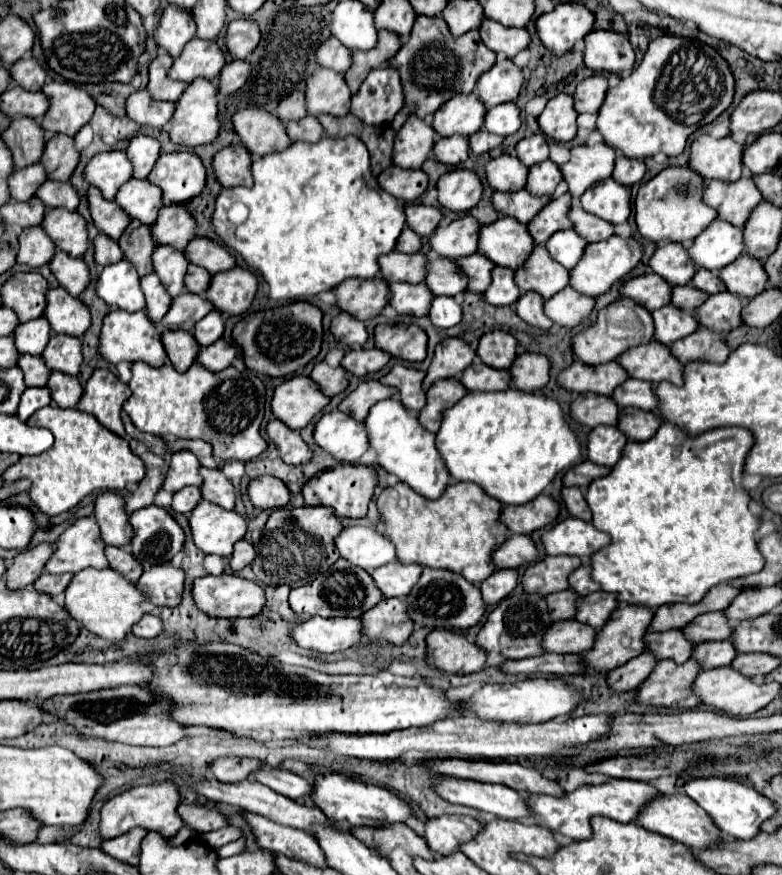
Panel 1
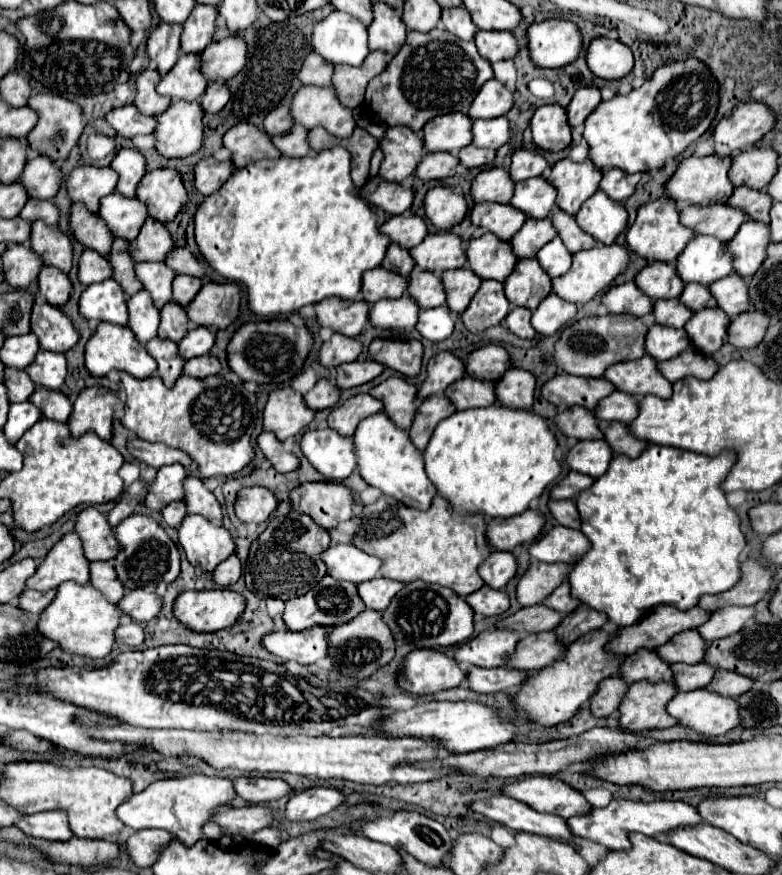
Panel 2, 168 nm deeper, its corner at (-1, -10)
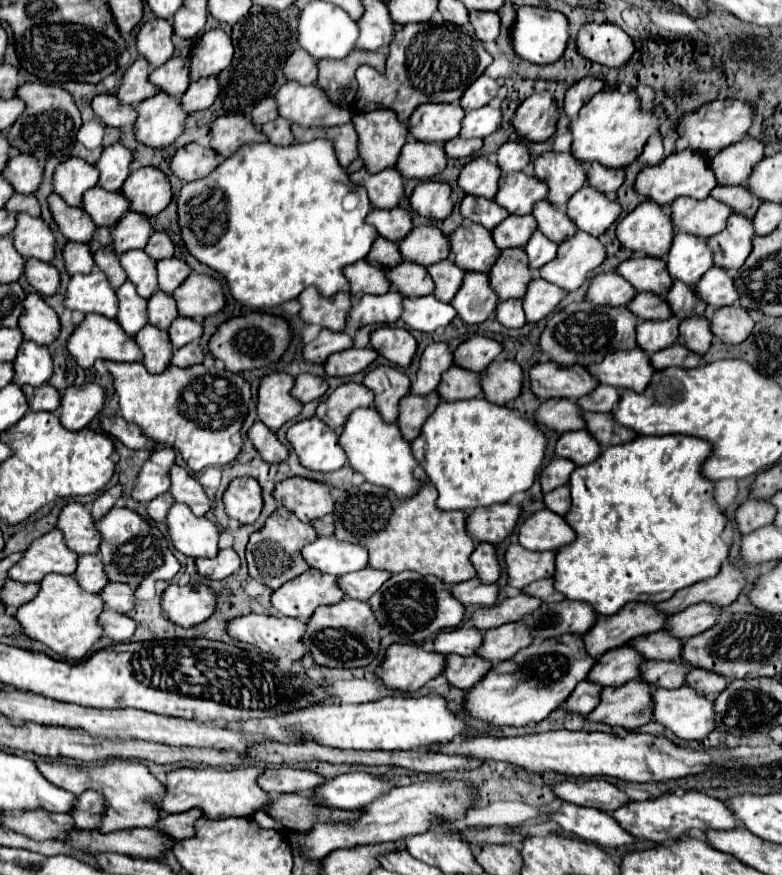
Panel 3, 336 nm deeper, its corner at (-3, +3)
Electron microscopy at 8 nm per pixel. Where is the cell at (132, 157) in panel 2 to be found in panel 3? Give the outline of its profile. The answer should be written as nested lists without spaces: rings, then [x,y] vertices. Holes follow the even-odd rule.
[[[121,143],[103,147],[103,153],[95,163],[95,167],[99,171],[97,187],[101,187],[105,191],[119,191],[121,185],[125,183],[125,179],[129,177],[131,159],[133,159],[131,151]]]

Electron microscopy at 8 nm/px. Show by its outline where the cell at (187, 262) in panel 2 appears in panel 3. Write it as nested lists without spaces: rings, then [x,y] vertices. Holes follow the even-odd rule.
[[[157,231],[149,237],[147,247],[145,247],[145,253],[155,261],[173,257],[173,251],[175,251],[175,247],[173,247],[171,239],[167,237],[167,233],[157,233]]]

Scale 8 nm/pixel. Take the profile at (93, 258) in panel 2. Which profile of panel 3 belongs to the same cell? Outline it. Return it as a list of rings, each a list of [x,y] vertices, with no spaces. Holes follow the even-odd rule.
[[[69,241],[63,247],[63,259],[65,259],[65,269],[69,275],[93,271],[93,255],[85,243]]]

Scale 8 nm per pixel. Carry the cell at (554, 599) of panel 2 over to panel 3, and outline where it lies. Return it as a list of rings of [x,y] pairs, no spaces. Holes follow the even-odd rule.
[[[539,579],[539,581],[533,581],[529,583],[523,593],[531,595],[531,597],[537,597],[541,601],[549,601],[549,603],[555,603],[555,601],[563,601],[563,595],[553,587],[553,579]]]

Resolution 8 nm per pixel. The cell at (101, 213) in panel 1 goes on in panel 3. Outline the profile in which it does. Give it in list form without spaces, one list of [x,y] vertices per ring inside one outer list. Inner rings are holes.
[[[51,193],[47,197],[49,203],[49,211],[53,215],[53,221],[57,223],[61,235],[69,241],[77,241],[77,243],[87,243],[93,237],[95,225],[91,223],[91,219],[87,219],[85,211],[81,211],[81,207],[69,207],[65,205],[65,201],[61,201],[59,195]]]

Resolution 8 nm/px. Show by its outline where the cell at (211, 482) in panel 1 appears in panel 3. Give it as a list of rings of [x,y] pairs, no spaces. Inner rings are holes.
[[[173,465],[169,471],[169,479],[171,479],[169,493],[175,497],[177,503],[187,505],[197,517],[203,517],[209,511],[211,501],[207,499],[201,483],[193,475],[189,475],[183,467]]]

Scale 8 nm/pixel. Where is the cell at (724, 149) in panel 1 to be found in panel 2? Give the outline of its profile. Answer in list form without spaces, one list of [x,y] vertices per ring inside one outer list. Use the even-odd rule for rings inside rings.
[[[689,156],[685,158],[673,178],[667,182],[667,194],[669,198],[677,202],[693,202],[693,204],[715,204],[715,202],[727,202],[733,184],[729,180],[729,168],[731,168],[731,156]]]

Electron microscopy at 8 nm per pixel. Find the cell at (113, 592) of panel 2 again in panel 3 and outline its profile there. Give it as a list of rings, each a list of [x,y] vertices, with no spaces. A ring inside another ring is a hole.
[[[81,555],[77,559],[77,569],[73,573],[77,583],[87,591],[87,593],[99,593],[101,587],[107,585],[105,573],[101,571],[101,559],[99,555]]]

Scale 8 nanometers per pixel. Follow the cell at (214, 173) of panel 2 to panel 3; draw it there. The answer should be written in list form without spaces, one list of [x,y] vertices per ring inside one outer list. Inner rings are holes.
[[[187,143],[185,147],[179,147],[175,151],[169,169],[185,183],[185,181],[199,179],[199,175],[209,175],[209,171],[213,171],[213,167],[217,165],[219,159],[215,151],[211,151],[209,147],[199,147],[195,143]]]

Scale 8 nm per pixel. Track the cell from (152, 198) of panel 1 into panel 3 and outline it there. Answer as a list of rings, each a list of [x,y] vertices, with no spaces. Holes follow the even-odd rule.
[[[91,187],[83,195],[83,211],[91,217],[95,225],[111,227],[129,211],[129,201],[121,197],[121,193],[109,193],[101,187]]]

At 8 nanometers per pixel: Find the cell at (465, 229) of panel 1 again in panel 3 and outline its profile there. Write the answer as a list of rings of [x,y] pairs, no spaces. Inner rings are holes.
[[[433,225],[415,227],[399,243],[399,251],[401,251],[403,261],[429,267],[449,257],[449,239]]]

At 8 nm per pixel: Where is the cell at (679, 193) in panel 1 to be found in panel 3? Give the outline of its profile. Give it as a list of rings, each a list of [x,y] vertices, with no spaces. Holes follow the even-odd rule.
[[[645,201],[623,217],[615,229],[617,239],[631,251],[641,251],[647,257],[663,259],[673,241],[673,225],[661,205]]]

